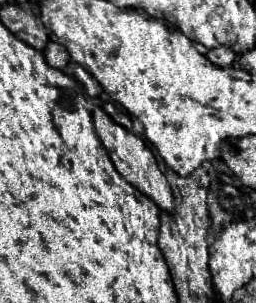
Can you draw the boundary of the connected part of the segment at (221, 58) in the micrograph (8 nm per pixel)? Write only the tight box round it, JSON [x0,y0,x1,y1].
[207,45,235,67]

